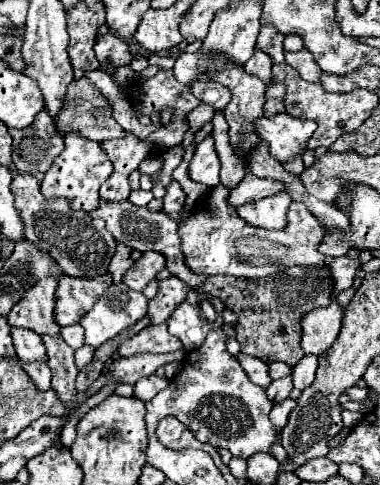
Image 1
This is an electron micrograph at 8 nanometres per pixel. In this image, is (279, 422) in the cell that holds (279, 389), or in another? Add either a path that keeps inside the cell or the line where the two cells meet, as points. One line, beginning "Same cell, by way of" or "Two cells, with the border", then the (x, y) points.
Two cells, with the border (273, 405), (282, 403), (284, 400), (286, 400), (286, 398), (290, 397)

